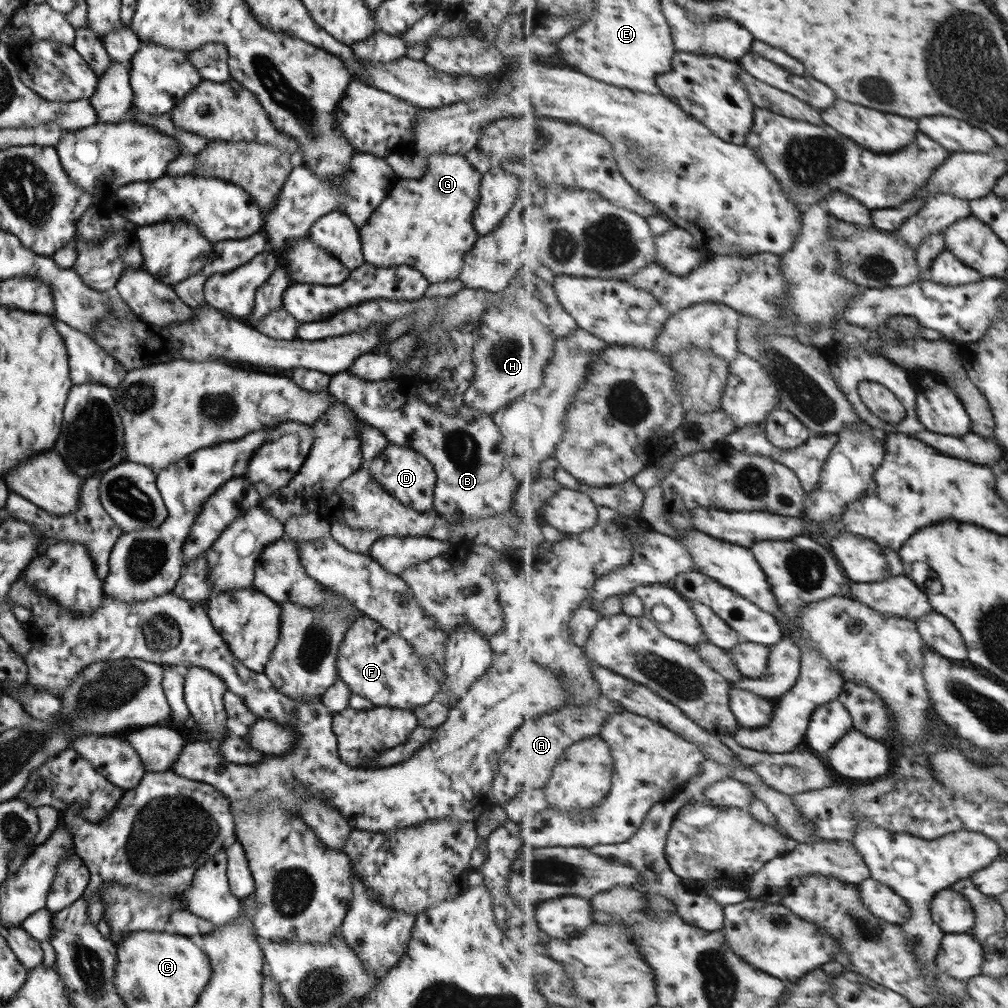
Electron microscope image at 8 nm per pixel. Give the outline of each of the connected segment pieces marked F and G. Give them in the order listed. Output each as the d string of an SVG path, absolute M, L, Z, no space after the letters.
M361 614L345 632L334 661L337 677L354 695L367 698L374 706L389 706L403 710L426 705L437 698L439 686L419 661L415 651L399 634L383 629L377 622Z
M435 153L425 156L425 171L419 179L398 178L387 197L371 212L363 227L358 228L364 263L388 268L409 266L419 272L428 284L456 280L463 265L463 255L479 236L470 216L479 200L481 175L461 154Z

